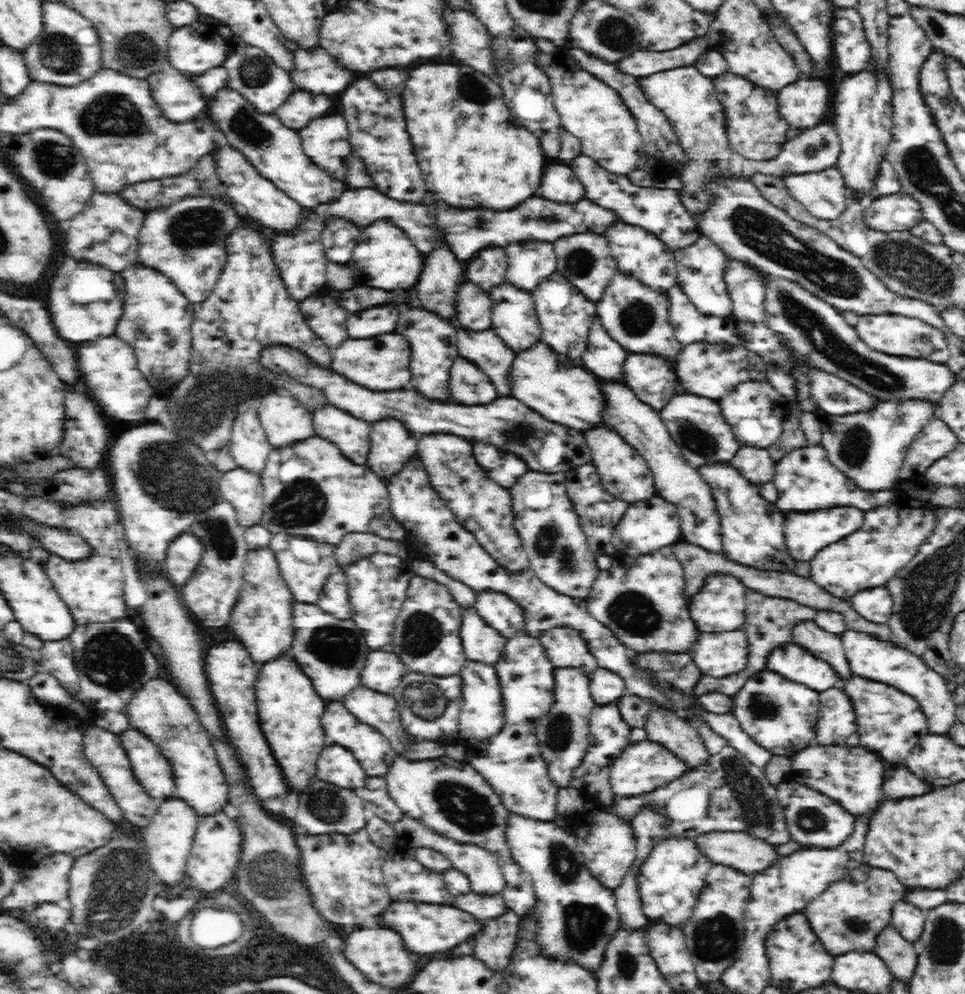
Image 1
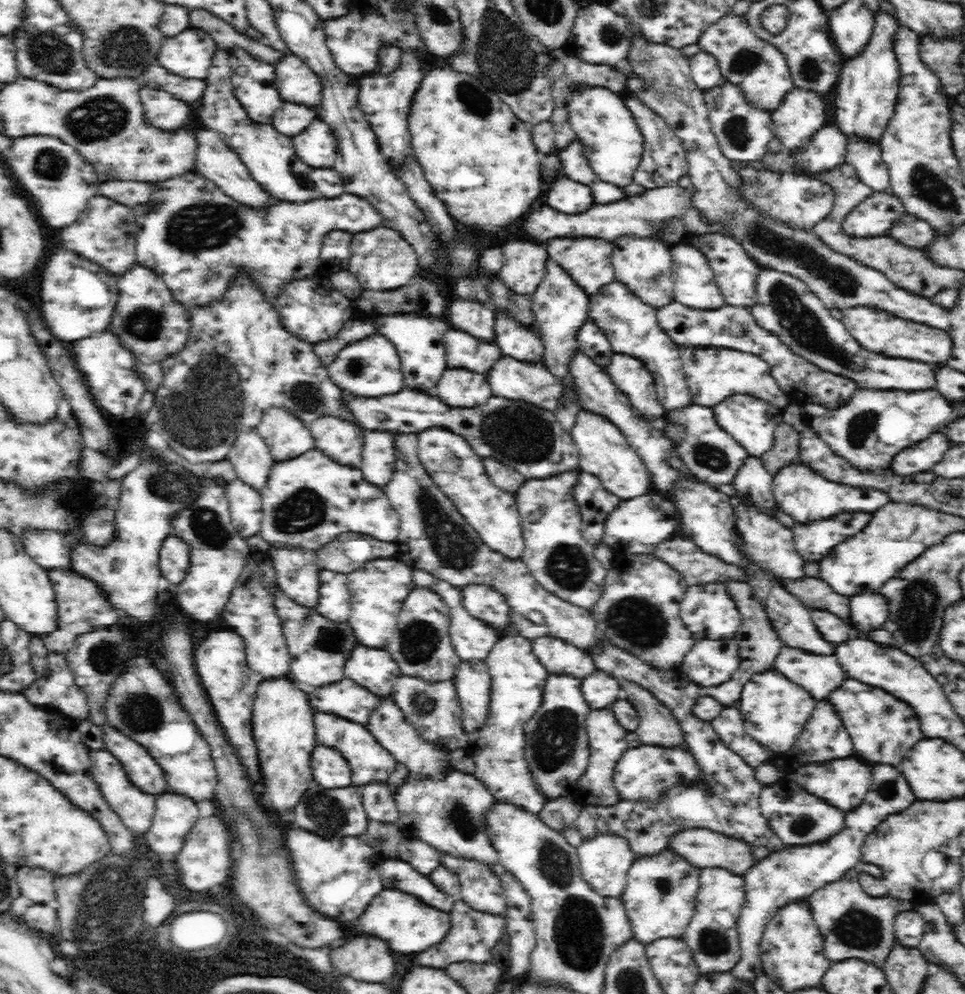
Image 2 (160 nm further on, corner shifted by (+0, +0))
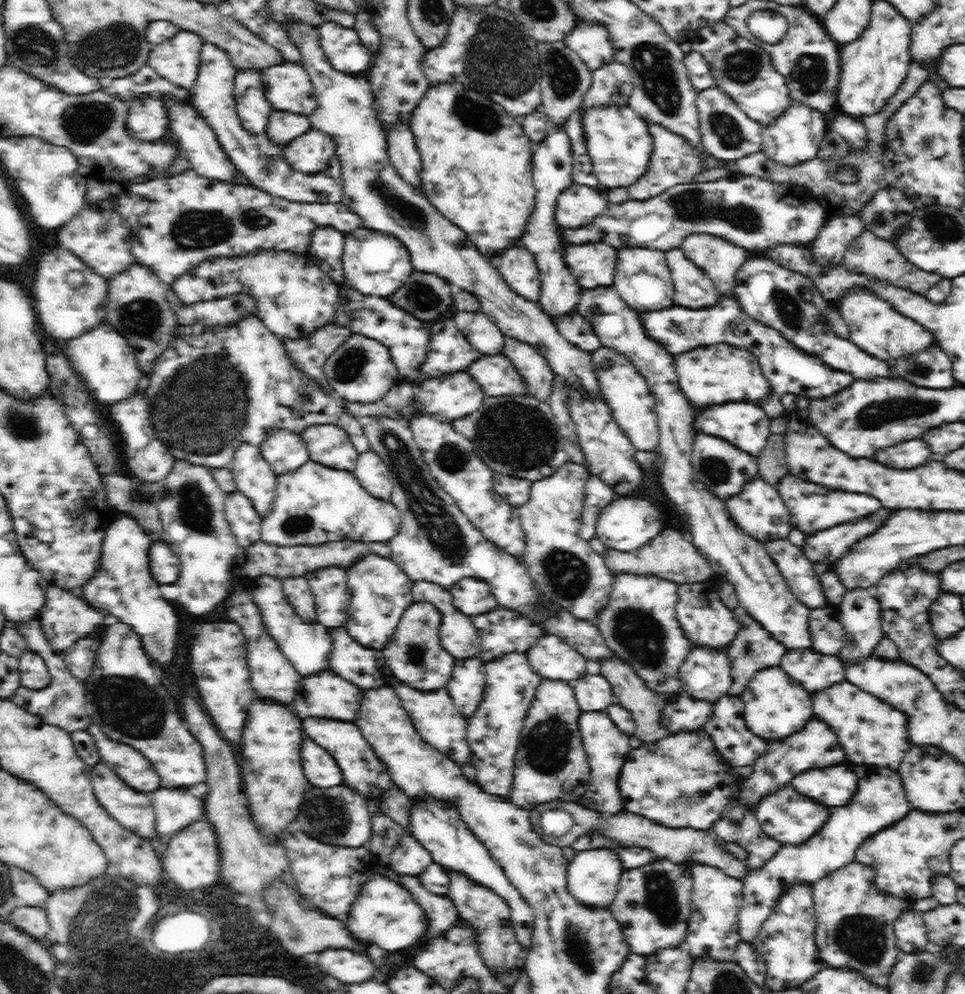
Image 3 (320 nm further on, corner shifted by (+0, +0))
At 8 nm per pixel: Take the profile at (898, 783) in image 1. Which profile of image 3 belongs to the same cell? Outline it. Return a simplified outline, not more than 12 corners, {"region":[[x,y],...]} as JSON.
{"region":[[856,766],[860,788],[804,844],[742,878],[741,942],[780,896],[855,861],[913,810],[896,770]]}

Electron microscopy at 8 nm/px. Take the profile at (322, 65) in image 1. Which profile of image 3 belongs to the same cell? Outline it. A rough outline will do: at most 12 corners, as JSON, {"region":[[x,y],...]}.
{"region":[[284,61],[263,69],[272,108],[310,116],[308,71]]}

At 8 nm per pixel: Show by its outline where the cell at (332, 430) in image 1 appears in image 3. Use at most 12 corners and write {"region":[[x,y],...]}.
{"region":[[337,424],[302,431],[309,458],[353,472],[358,449]]}

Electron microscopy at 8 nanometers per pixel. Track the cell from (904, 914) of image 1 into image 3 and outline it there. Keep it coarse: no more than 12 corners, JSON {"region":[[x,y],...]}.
{"region":[[910,908],[894,922],[902,952],[930,947],[922,911]]}

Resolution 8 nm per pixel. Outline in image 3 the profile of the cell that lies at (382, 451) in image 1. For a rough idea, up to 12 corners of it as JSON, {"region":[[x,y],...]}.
{"region":[[374,449],[352,473],[372,496],[389,500],[391,471]]}

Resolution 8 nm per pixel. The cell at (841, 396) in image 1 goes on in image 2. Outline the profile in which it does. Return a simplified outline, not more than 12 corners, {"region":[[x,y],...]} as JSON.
{"region":[[676,299],[657,318],[681,346],[762,356],[791,402],[846,406],[858,386],[792,352],[751,311]]}

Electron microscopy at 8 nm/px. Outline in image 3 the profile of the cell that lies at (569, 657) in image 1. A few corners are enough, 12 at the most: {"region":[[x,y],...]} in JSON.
{"region":[[559,636],[526,653],[542,678],[573,683],[587,660]]}

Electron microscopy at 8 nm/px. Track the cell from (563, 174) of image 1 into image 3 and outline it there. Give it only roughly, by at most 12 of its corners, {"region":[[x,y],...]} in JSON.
{"region":[[573,182],[558,195],[556,222],[580,228],[602,214],[604,191]]}

